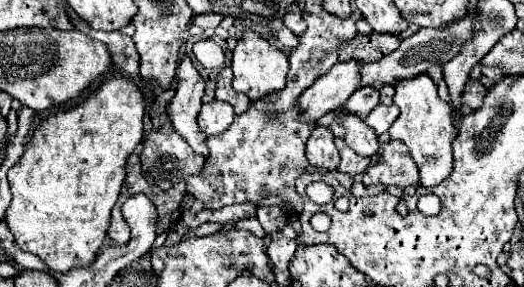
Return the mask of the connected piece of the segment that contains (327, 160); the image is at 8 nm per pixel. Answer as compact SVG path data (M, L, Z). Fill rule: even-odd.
M316 127L306 143L306 157L310 165L318 169L328 169L334 171L338 167L340 155L334 145L334 135L326 127Z

